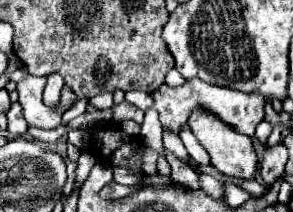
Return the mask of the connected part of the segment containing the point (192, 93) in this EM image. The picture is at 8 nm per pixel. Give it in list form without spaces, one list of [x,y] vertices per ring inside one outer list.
[[[189,79],[185,81],[185,85],[181,87],[169,87],[169,85],[161,85],[157,91],[155,91],[155,109],[159,113],[159,121],[161,125],[165,125],[171,133],[179,135],[181,131],[181,125],[187,123],[189,115],[201,107],[205,111],[211,111],[211,115],[217,115],[221,121],[225,121],[227,125],[231,125],[237,133],[243,133],[243,135],[249,135],[253,137],[255,135],[255,127],[259,121],[263,121],[263,105],[265,105],[265,99],[263,95],[259,93],[241,93],[241,91],[233,91],[233,89],[227,89],[227,87],[217,87],[217,85],[209,85],[201,79]]]

